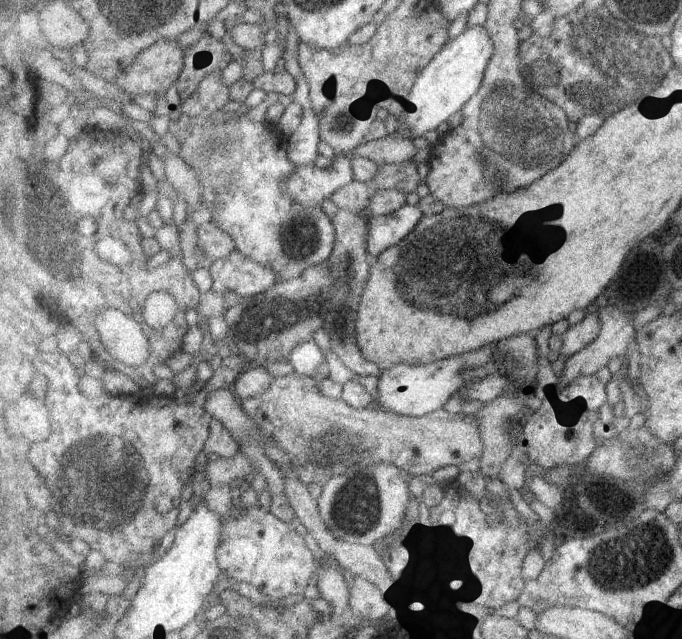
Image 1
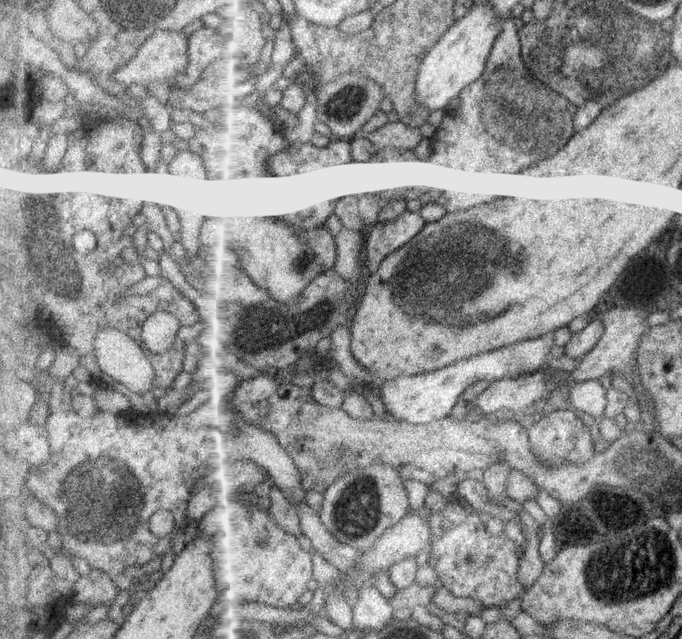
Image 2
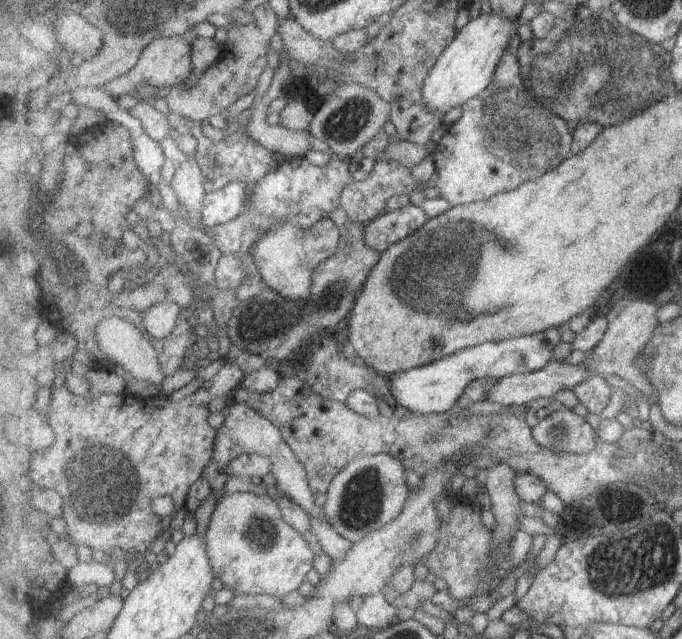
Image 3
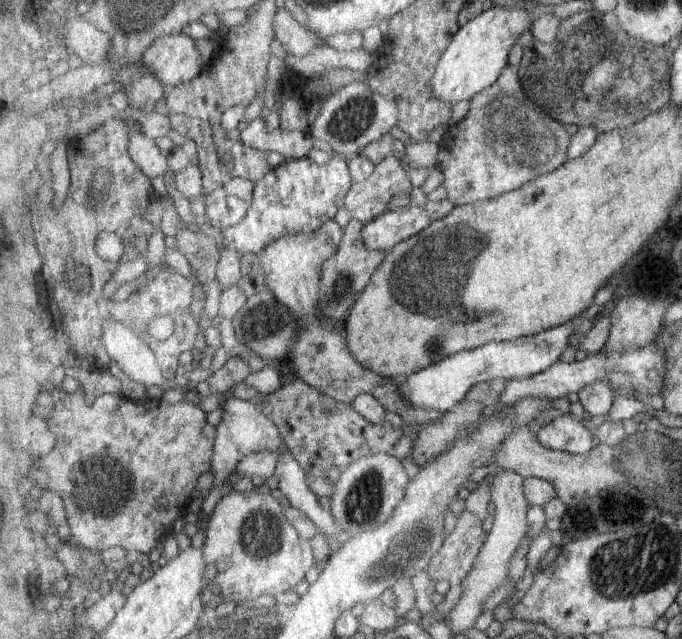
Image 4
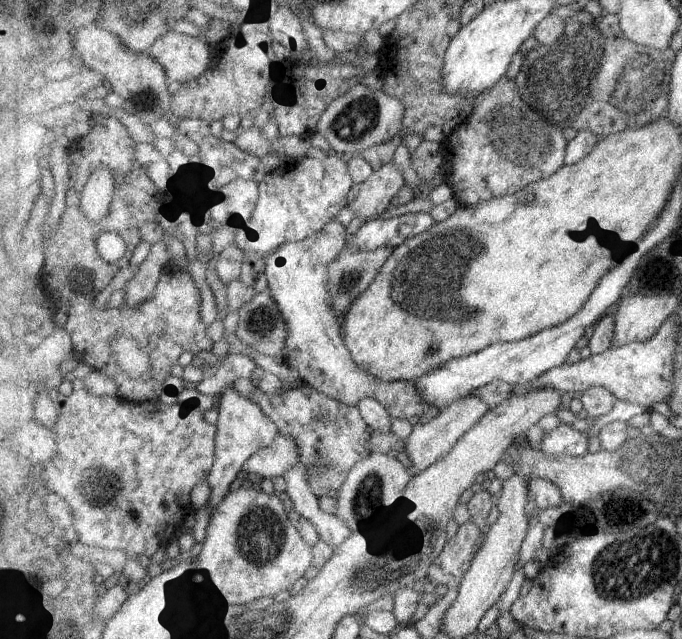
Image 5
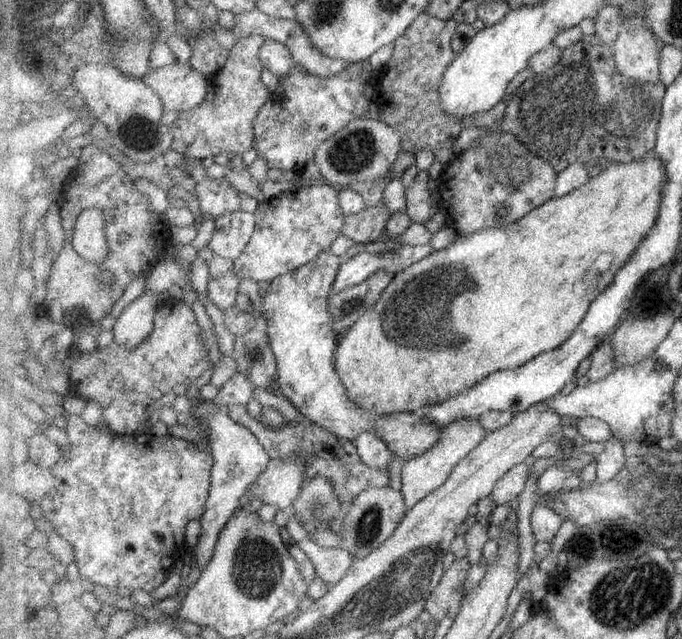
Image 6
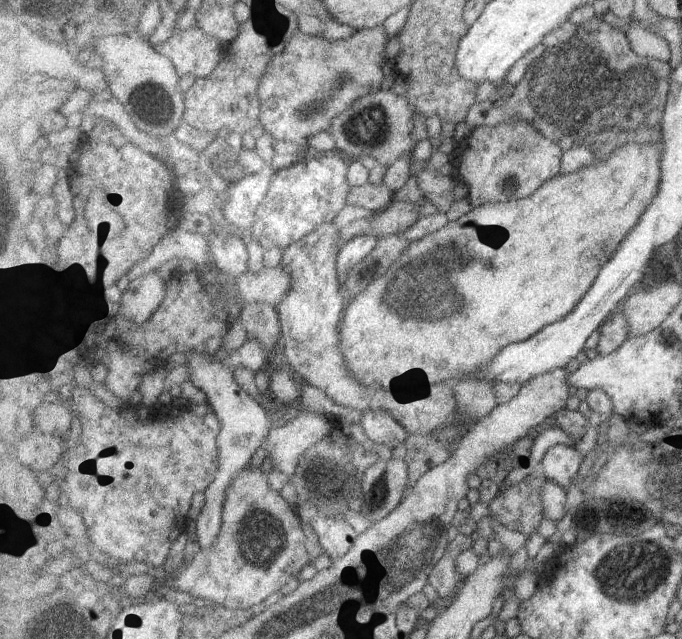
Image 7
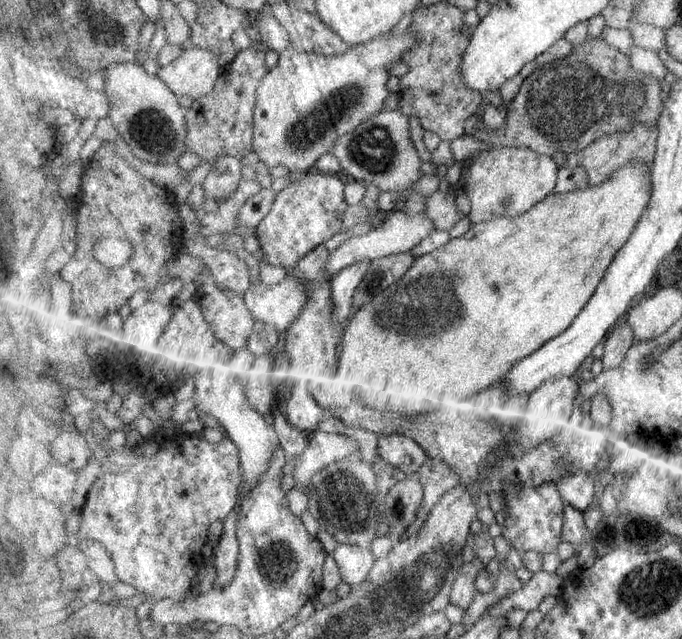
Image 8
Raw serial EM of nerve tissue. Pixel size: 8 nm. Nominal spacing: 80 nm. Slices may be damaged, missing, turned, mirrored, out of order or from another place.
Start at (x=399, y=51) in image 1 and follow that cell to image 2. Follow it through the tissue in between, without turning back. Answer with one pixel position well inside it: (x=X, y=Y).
(x=391, y=53)

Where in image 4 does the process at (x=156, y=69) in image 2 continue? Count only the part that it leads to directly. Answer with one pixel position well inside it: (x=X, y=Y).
(x=176, y=59)

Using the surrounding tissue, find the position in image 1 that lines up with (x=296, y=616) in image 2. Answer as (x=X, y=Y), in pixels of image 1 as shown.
(x=297, y=608)

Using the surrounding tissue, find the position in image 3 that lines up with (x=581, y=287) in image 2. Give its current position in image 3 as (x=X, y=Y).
(x=582, y=282)

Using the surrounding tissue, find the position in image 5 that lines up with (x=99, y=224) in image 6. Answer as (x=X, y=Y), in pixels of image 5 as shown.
(x=107, y=191)

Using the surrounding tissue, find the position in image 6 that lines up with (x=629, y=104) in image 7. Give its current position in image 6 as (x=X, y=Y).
(x=620, y=131)

